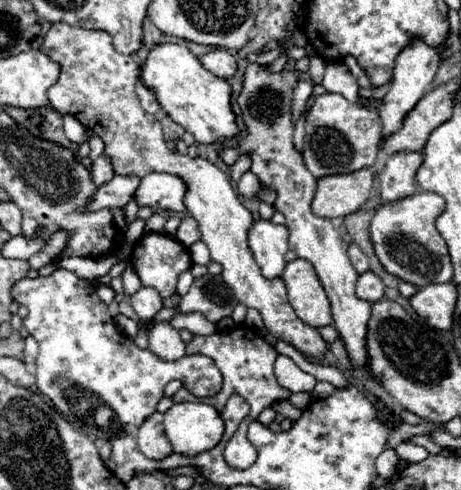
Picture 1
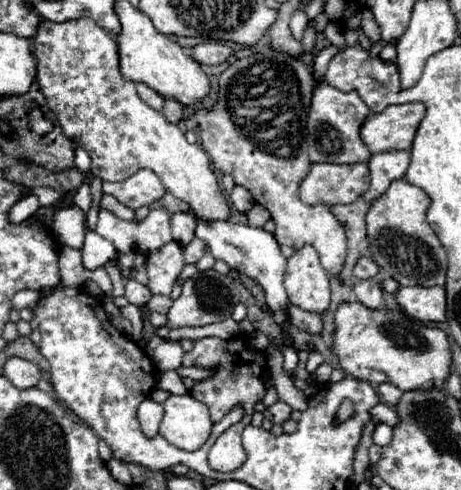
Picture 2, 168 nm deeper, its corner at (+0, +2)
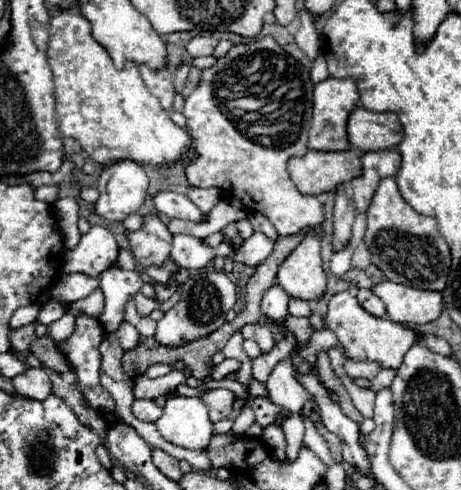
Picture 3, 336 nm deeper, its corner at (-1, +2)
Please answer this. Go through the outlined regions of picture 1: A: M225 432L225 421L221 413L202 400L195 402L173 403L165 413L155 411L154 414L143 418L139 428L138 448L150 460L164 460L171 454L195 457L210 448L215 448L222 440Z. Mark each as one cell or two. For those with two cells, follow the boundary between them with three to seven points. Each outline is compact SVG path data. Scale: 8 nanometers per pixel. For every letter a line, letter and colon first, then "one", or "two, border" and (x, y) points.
A: two, border (164, 413), (162, 426), (174, 452)

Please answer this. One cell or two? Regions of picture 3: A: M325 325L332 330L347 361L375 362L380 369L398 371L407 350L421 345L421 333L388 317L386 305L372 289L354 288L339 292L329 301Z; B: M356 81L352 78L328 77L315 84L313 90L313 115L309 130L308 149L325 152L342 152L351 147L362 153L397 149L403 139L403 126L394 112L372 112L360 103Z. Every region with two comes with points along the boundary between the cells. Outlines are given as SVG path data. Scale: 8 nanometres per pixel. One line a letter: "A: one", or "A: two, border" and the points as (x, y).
A: two, border (354, 289), (355, 298), (367, 311), (375, 316), (387, 317)
B: two, border (359, 103), (347, 118), (347, 138), (351, 146)

